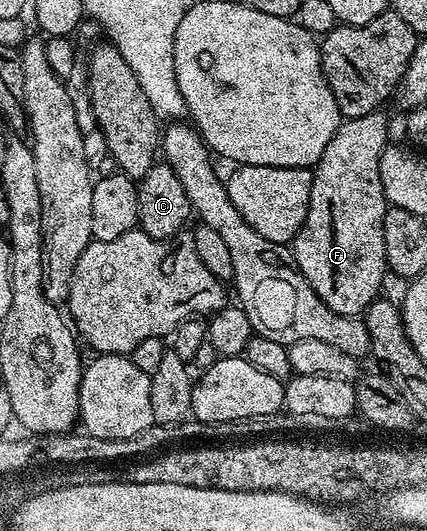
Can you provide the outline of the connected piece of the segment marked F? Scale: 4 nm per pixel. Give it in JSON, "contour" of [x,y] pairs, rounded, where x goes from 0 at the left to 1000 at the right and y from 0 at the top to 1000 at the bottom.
{"contour":[[[892,207],[869,217],[803,224],[792,234],[778,266],[759,273],[759,288],[731,320],[731,371],[721,379],[717,414],[689,448],[684,471],[689,490],[712,514],[721,537],[740,544],[749,567],[778,582],[778,589],[838,597],[888,561],[895,524],[909,518],[904,463],[899,461],[899,407],[909,388],[899,371],[899,348],[890,345],[890,296],[909,273],[904,224]]]}

